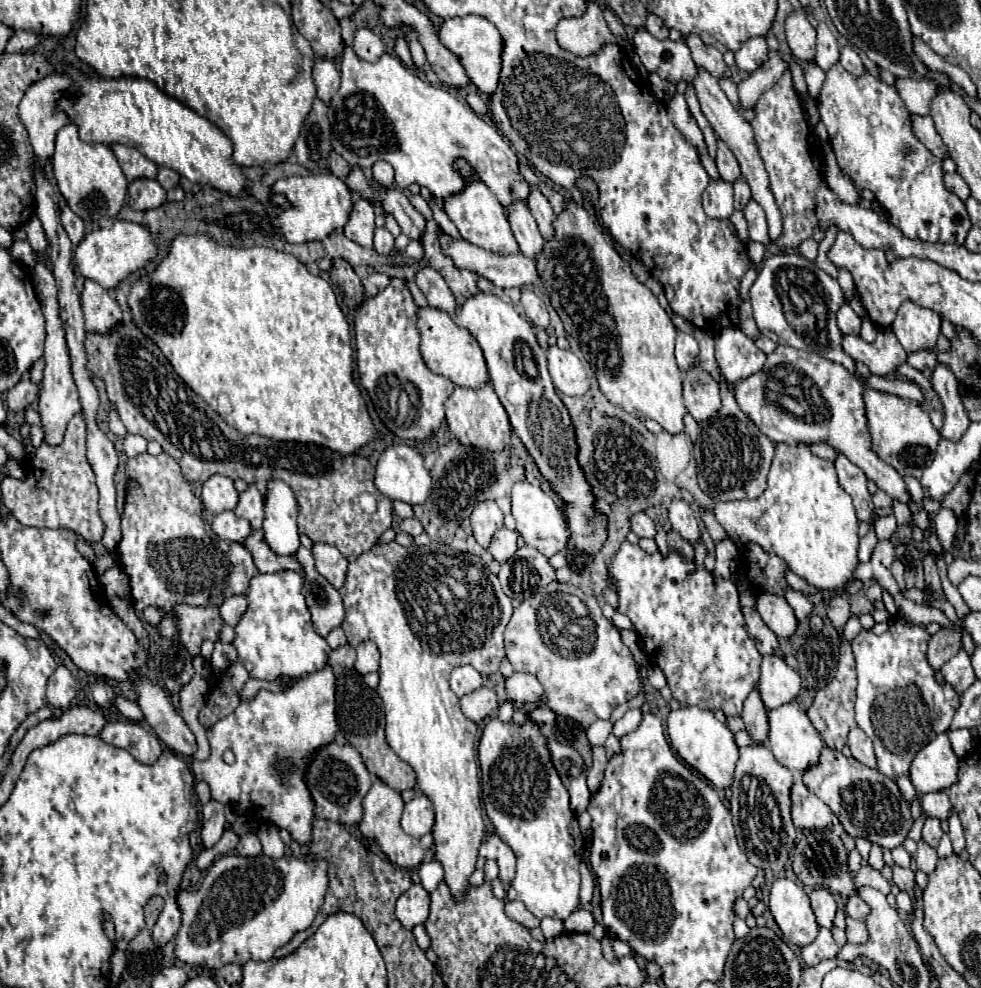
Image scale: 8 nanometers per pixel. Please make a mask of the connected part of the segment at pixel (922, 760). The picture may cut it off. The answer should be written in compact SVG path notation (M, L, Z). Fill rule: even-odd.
M946 733L930 741L912 761L910 779L918 795L948 789L956 783L960 757L952 751Z

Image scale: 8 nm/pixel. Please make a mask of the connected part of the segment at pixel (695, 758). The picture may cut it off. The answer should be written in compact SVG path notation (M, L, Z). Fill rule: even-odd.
M682 707L678 711L670 711L666 723L672 749L688 765L702 773L716 789L732 785L732 775L738 761L738 745L734 741L734 733L724 723L720 723L712 711L702 711L698 707Z

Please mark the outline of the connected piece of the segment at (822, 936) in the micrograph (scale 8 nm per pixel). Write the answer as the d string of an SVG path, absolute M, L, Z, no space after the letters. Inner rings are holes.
M820 929L816 941L802 947L802 959L806 961L806 965L816 965L824 959L834 959L836 955L838 955L838 945L834 943L830 929Z

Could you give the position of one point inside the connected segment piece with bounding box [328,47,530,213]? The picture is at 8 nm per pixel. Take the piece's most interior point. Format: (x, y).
(383, 110)

